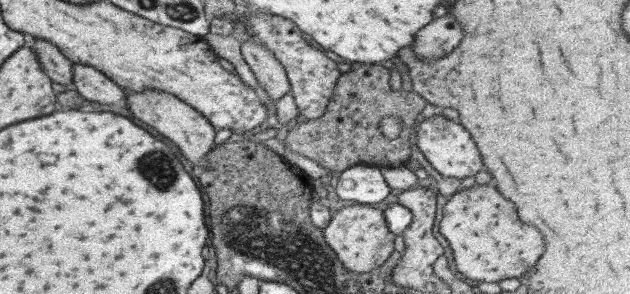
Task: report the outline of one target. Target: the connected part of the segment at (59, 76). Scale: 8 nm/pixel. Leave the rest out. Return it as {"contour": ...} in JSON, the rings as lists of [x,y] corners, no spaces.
{"contour":[[[33,39],[30,47],[40,64],[41,70],[47,75],[50,82],[68,85],[72,82],[72,62],[67,60],[59,49],[50,42],[41,39]]]}

